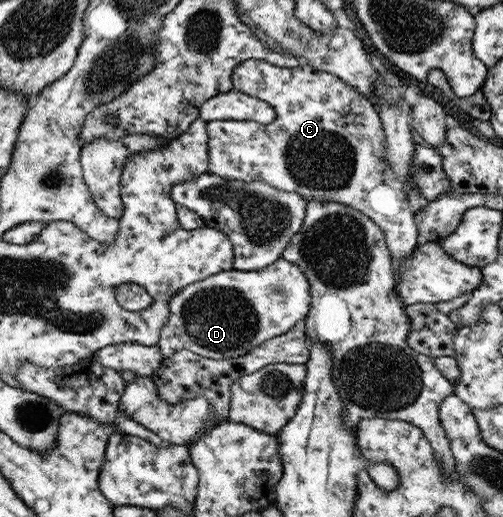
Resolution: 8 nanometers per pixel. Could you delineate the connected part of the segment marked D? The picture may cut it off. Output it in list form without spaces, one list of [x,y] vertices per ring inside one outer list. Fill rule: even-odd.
[[[279,258],[278,262],[258,271],[227,271],[203,282],[184,287],[170,300],[170,320],[158,341],[161,355],[172,356],[176,351],[189,350],[209,359],[241,357],[271,338],[286,334],[298,321],[305,321],[310,312],[310,281],[299,266]]]

